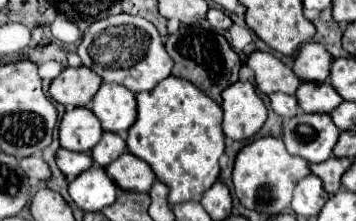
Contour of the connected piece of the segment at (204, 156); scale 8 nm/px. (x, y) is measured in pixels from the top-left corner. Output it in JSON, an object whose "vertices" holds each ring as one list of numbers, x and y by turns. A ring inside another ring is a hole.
{"vertices":[[169,76,149,92,137,94,137,120,129,128,127,150,145,160,157,180,169,186,169,204,199,200,219,176,219,158,225,152,221,130,223,110,207,94,183,78]]}

